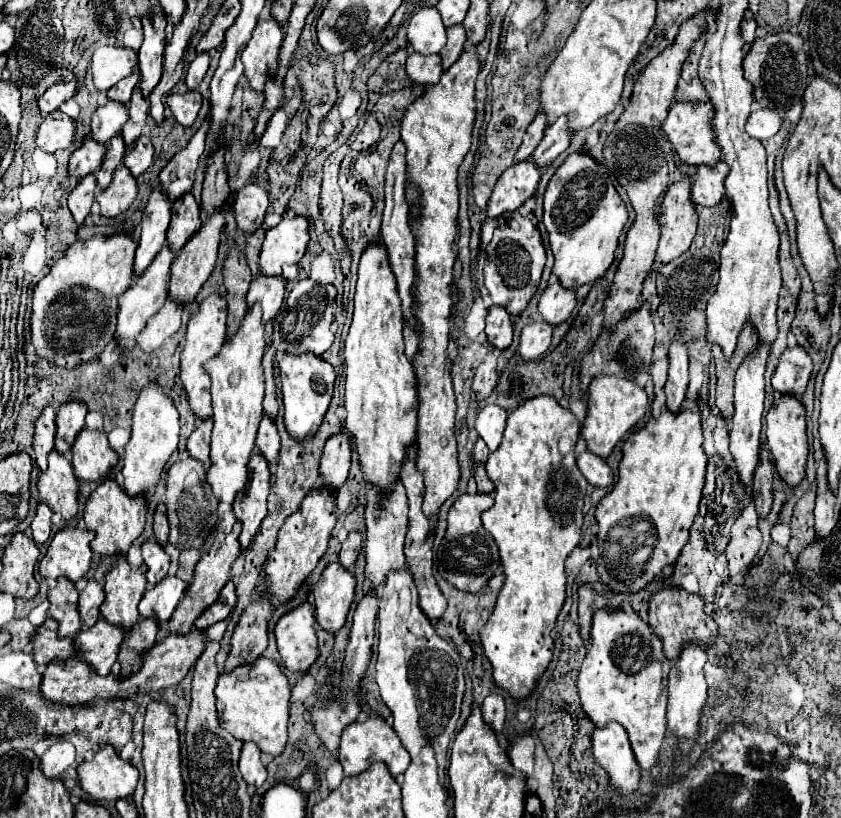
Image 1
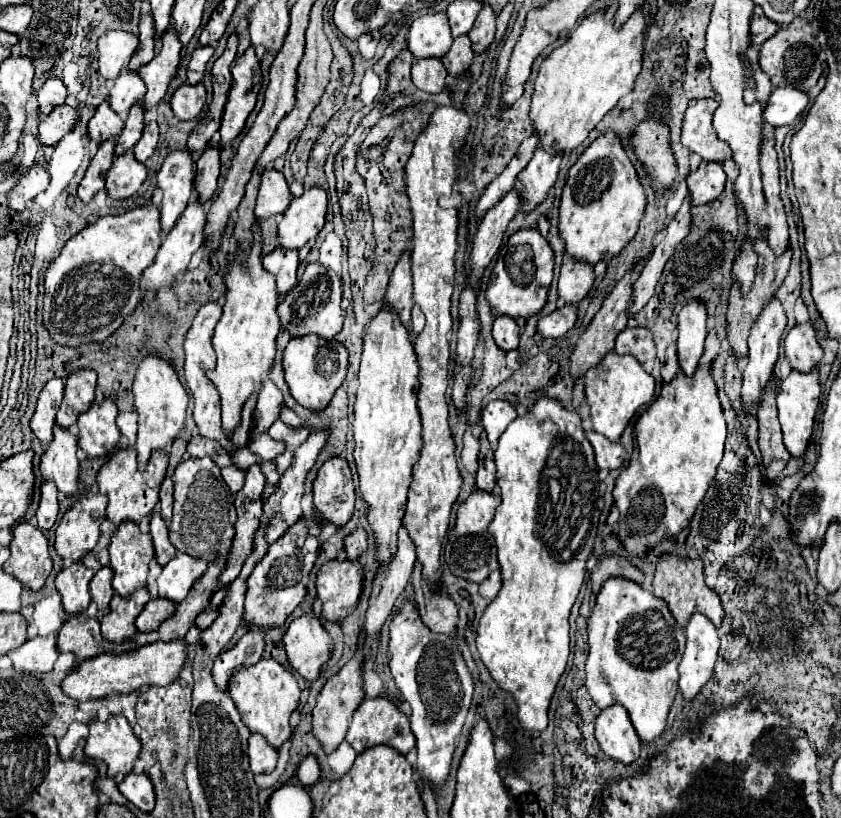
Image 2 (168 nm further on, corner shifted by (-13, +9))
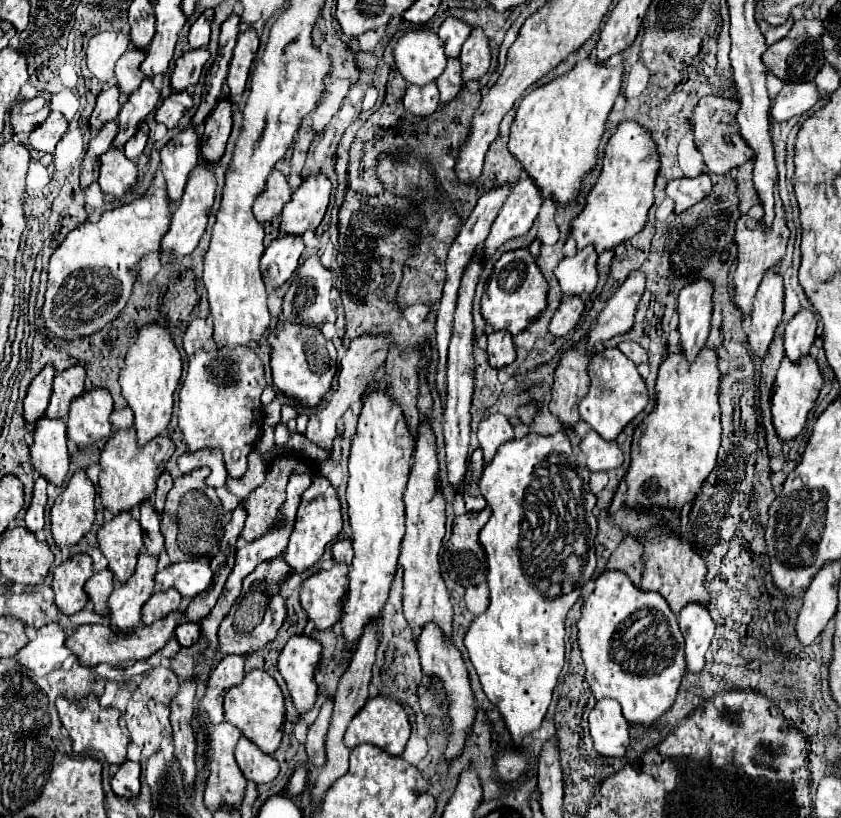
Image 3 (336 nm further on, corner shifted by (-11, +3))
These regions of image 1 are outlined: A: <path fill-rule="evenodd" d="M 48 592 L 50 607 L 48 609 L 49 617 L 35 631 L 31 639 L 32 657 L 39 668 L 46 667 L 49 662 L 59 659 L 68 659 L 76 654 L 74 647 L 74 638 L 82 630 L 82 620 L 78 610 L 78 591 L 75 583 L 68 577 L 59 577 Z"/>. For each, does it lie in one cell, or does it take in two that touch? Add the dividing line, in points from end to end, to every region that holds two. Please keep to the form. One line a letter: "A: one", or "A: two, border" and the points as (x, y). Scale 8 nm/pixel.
A: two, border (49, 617), (52, 617), (57, 624), (56, 633), (61, 638), (73, 638)

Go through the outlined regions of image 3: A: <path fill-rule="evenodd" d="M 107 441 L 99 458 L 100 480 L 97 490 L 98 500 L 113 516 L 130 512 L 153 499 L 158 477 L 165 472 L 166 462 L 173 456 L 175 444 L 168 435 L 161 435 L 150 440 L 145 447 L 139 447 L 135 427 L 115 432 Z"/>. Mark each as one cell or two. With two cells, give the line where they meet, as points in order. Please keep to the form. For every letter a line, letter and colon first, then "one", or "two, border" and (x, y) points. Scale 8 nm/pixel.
A: one

